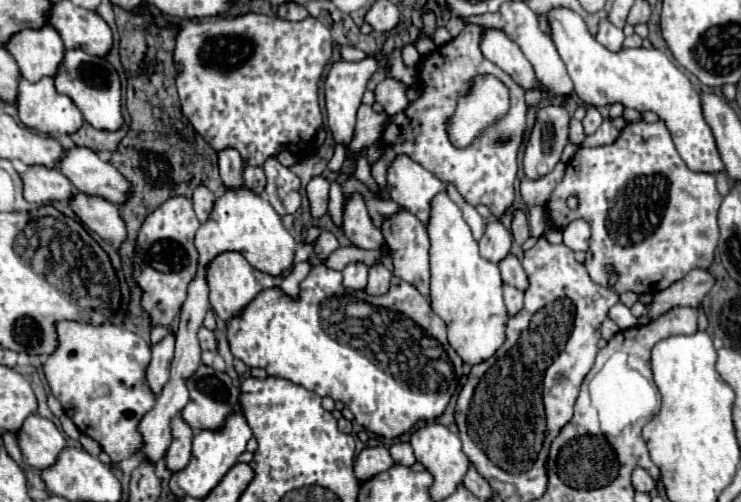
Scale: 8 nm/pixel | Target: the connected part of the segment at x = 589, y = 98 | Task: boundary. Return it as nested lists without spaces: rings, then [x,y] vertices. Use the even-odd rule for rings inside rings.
[[[569,8],[549,10],[547,20],[551,28],[551,40],[561,60],[565,62],[577,96],[585,105],[600,107],[619,102],[641,112],[651,110],[667,124],[673,144],[689,170],[707,174],[719,174],[725,170],[725,166],[721,166],[721,156],[711,128],[703,118],[699,92],[661,50],[621,48],[619,52],[611,52],[597,42],[597,38],[589,32],[585,20]]]

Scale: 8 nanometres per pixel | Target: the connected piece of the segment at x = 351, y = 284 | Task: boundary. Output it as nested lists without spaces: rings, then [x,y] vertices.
[[[351,264],[345,266],[343,274],[343,284],[347,288],[355,288],[355,290],[363,290],[367,286],[367,266],[365,264]]]

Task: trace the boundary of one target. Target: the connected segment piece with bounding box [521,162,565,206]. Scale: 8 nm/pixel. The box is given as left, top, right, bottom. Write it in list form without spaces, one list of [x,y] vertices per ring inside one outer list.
[[[559,162],[553,172],[549,172],[547,176],[543,176],[539,180],[523,178],[521,180],[521,198],[525,200],[525,204],[527,206],[545,206],[551,190],[563,178],[563,170],[565,170],[565,164]]]

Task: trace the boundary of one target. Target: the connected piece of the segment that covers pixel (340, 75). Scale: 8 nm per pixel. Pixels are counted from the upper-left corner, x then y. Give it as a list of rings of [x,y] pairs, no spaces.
[[[367,56],[359,62],[345,62],[345,60],[339,60],[331,66],[327,78],[325,78],[325,108],[327,108],[327,124],[333,132],[333,138],[337,142],[343,142],[343,144],[349,144],[351,136],[353,136],[353,128],[355,128],[355,116],[357,116],[357,110],[361,106],[361,98],[363,98],[363,92],[367,88],[367,82],[371,78],[371,74],[377,70],[377,60]]]

